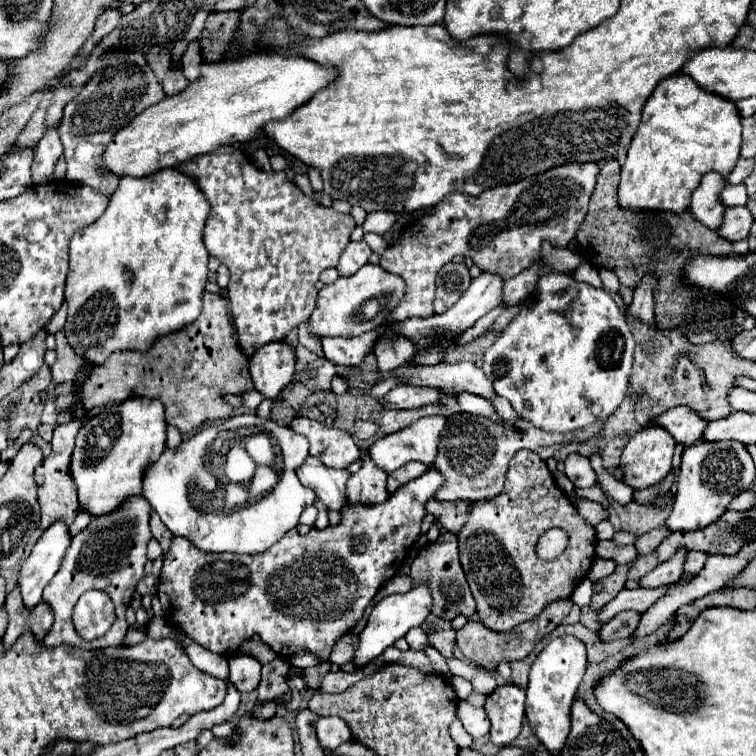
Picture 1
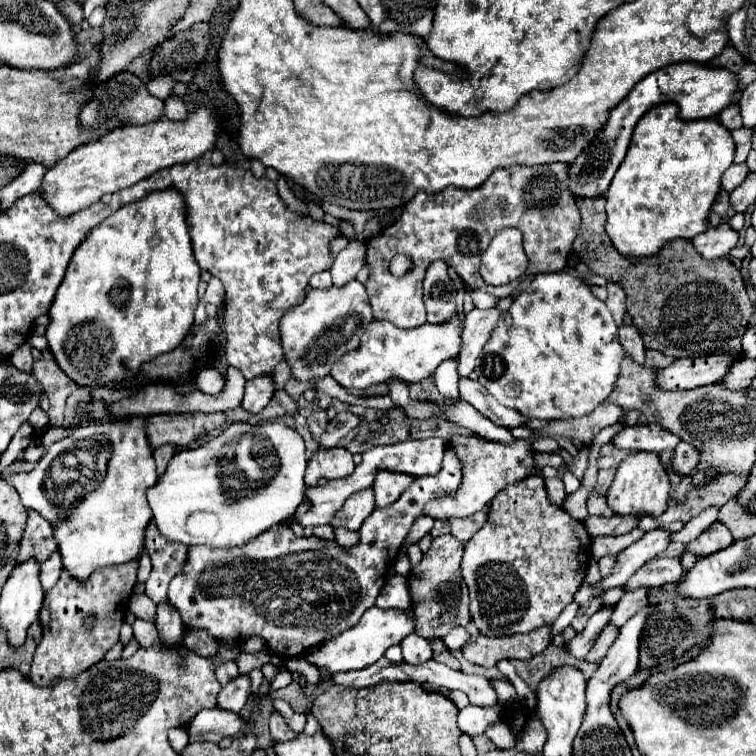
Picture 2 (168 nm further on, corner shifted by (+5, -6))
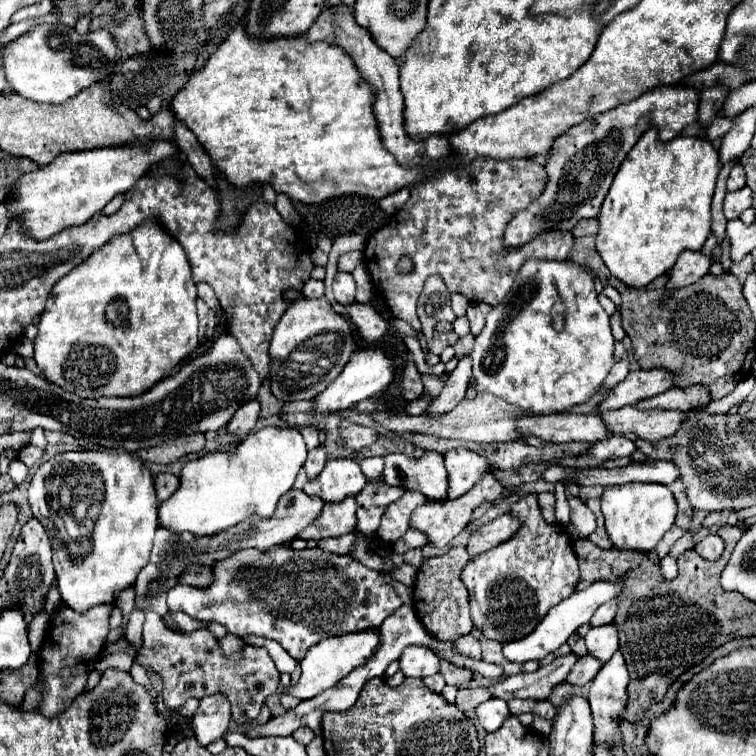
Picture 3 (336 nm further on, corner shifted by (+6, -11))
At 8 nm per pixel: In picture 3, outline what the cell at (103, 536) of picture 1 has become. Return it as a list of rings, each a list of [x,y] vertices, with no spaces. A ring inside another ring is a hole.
[[[60,604],[60,608],[52,614],[42,648],[40,648],[40,674],[38,674],[38,686],[42,700],[38,704],[38,710],[44,716],[56,716],[62,710],[66,710],[66,704],[78,696],[88,680],[88,674],[94,670],[94,664],[100,660],[106,636],[110,632],[110,614],[114,610],[114,604],[100,604],[92,606],[86,612],[76,612],[66,604]]]

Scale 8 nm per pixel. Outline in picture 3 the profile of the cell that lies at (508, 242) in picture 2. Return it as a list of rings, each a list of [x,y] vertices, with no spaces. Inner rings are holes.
[[[658,86],[630,102],[594,116],[594,120],[584,120],[570,128],[566,136],[560,136],[554,142],[554,158],[546,162],[546,192],[538,198],[538,202],[514,216],[504,232],[504,246],[518,248],[544,230],[572,230],[578,220],[596,218],[622,160],[636,140],[652,126],[660,128],[660,140],[666,142],[676,138],[688,124],[698,122],[698,102],[700,94],[694,86]]]

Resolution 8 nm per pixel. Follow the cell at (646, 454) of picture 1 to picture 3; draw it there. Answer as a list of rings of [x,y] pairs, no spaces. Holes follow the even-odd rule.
[[[622,484],[622,486],[608,486],[602,494],[602,514],[606,518],[608,536],[618,550],[638,550],[638,548],[654,548],[660,538],[670,530],[676,516],[676,500],[668,486],[664,484]]]

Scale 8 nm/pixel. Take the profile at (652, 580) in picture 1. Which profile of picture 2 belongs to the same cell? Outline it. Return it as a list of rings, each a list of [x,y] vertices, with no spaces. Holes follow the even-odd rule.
[[[647,587],[643,589],[635,589],[635,591],[629,591],[625,593],[619,603],[613,607],[613,615],[609,619],[611,625],[615,627],[623,627],[637,611],[641,611],[645,605],[647,605]]]

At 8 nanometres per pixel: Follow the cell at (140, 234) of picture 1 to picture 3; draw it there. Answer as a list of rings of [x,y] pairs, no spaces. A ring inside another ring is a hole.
[[[146,220],[128,234],[112,236],[50,292],[34,340],[34,360],[46,380],[80,398],[138,396],[164,378],[198,346],[196,284],[186,252],[158,220]]]

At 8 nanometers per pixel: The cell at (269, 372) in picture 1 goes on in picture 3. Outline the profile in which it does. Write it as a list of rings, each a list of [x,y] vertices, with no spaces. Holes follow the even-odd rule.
[[[254,398],[246,402],[242,408],[238,408],[238,412],[228,422],[228,432],[236,436],[250,434],[258,422],[258,416],[260,416],[260,402]]]

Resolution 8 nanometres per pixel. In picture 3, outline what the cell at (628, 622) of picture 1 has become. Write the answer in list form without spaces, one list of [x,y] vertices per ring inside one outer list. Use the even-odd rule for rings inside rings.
[[[586,654],[586,656],[582,656],[576,662],[576,666],[570,670],[570,674],[568,674],[566,680],[572,682],[572,684],[580,684],[582,686],[582,684],[590,682],[596,676],[596,672],[600,670],[600,666],[602,666],[602,662],[598,662],[598,658]]]

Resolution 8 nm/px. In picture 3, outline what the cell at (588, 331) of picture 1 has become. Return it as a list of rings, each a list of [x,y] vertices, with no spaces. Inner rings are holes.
[[[528,260],[518,272],[518,284],[514,284],[510,296],[488,314],[484,330],[476,336],[472,360],[478,390],[490,392],[508,404],[538,414],[564,412],[588,402],[590,396],[600,390],[614,366],[610,320],[596,296],[594,278],[582,266],[576,266],[574,262]],[[558,316],[564,318],[564,328],[560,332],[554,330],[554,320]]]

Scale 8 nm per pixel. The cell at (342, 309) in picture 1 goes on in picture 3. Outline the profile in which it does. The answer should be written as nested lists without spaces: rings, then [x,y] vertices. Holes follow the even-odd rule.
[[[326,298],[294,300],[276,324],[270,342],[270,356],[274,360],[270,388],[274,396],[284,402],[318,396],[342,372],[354,350],[356,338],[352,324],[337,314]]]

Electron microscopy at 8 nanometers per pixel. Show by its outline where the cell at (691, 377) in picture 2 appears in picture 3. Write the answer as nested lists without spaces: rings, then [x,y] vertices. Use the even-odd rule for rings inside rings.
[[[662,368],[632,370],[626,380],[610,390],[604,404],[600,404],[600,410],[618,410],[622,406],[638,404],[640,400],[668,392],[676,386],[676,378],[678,376],[674,372],[664,372]]]

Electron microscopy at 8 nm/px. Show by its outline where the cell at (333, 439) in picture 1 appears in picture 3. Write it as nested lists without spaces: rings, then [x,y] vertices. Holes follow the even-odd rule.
[[[336,458],[328,460],[324,470],[304,484],[304,492],[310,496],[318,496],[326,502],[338,502],[346,496],[356,496],[366,484],[366,476],[362,474],[356,460]]]

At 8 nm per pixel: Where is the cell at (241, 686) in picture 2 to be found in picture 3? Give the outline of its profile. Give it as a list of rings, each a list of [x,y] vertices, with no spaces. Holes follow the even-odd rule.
[[[212,694],[200,700],[200,708],[194,714],[192,724],[194,724],[194,732],[198,732],[196,740],[202,746],[208,746],[210,742],[224,736],[232,718],[230,710],[232,710],[230,702],[224,694]]]

